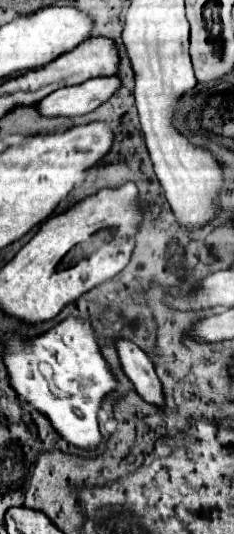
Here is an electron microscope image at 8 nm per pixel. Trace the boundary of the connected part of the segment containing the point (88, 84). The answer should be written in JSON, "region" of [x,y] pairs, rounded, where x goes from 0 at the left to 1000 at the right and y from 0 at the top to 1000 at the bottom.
{"region":[[[402,144],[342,159],[265,163],[205,182],[188,182],[162,197],[171,212],[197,219],[282,215],[325,219],[402,208],[436,193],[453,193],[504,167],[521,163],[521,148],[487,144]]]}

